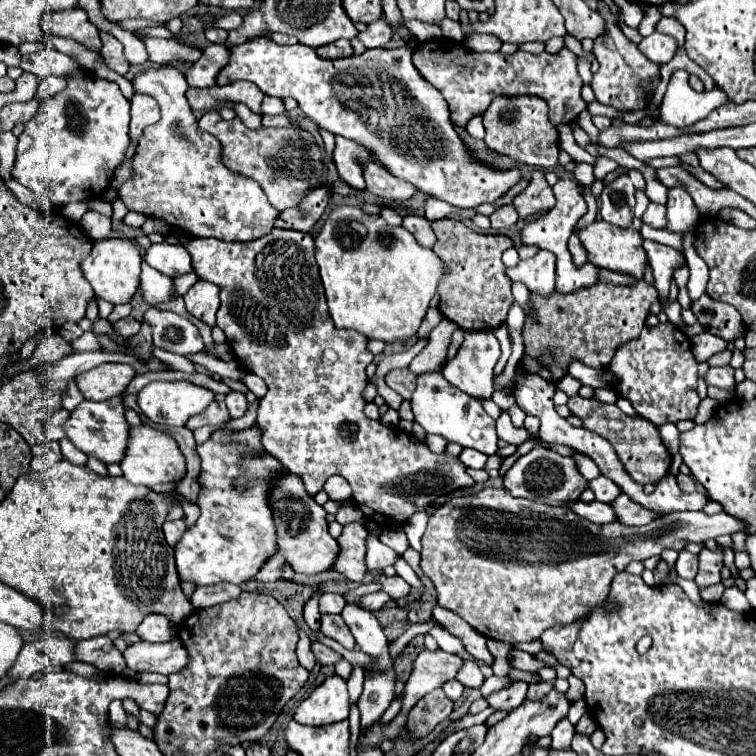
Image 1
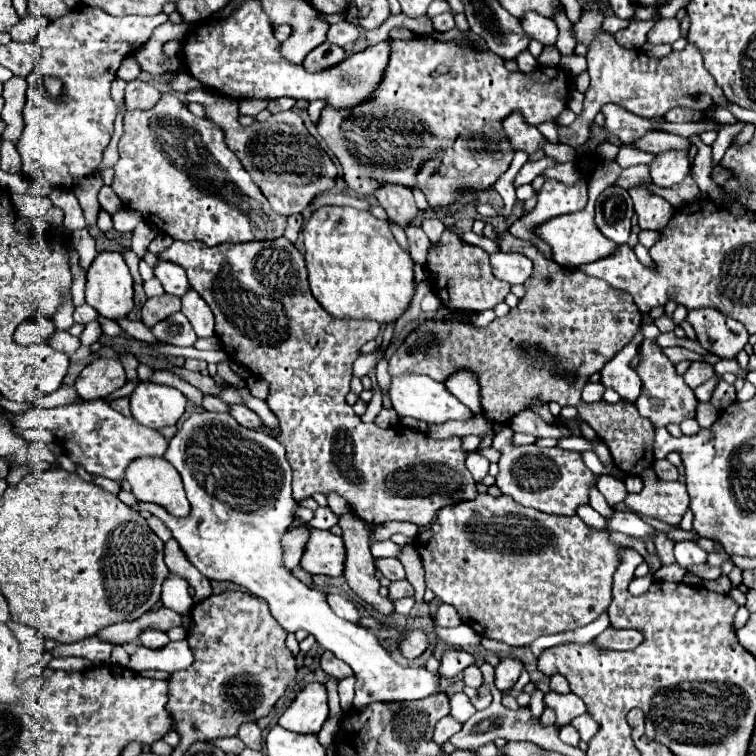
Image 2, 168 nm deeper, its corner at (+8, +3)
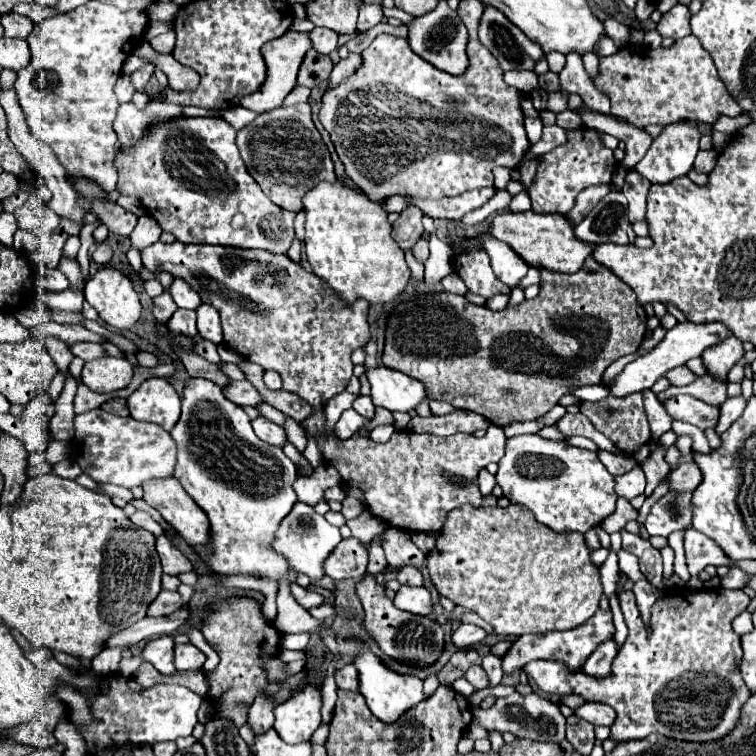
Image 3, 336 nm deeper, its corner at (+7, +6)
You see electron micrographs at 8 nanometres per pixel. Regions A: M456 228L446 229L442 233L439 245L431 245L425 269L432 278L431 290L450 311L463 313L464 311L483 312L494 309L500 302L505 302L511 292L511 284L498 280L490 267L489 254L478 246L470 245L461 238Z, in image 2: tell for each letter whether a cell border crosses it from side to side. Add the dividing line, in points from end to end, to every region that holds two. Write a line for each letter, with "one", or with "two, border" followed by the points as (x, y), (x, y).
A: one

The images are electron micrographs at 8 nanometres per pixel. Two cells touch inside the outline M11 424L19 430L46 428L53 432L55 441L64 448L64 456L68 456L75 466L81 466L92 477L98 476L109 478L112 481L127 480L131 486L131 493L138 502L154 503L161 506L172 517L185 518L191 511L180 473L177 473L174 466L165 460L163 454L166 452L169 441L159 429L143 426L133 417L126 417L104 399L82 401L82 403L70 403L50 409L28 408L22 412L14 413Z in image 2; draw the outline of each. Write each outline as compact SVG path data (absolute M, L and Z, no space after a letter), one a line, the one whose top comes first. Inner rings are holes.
M104 399L70 403L50 409L28 408L14 413L11 424L19 430L46 428L64 448L75 466L81 466L92 477L124 481L128 465L138 458L163 457L169 441L159 429L143 426L133 417L126 417Z
M164 457L138 458L128 465L125 480L138 502L158 504L172 517L185 518L190 514L180 473Z

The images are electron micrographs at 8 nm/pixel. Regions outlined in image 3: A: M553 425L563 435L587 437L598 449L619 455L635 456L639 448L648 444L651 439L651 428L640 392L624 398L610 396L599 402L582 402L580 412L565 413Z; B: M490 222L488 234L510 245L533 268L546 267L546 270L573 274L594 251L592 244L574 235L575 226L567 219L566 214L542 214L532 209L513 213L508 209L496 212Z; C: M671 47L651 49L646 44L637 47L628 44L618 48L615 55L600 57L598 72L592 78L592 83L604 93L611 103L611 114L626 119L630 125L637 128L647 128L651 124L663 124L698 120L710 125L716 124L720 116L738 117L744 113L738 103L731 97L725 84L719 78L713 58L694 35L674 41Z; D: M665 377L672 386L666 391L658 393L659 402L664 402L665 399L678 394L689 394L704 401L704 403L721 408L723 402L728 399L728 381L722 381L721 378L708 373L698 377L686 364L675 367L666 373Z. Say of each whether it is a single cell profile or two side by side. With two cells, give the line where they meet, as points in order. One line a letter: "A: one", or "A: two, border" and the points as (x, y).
A: two, border (580, 412), (601, 433), (624, 453)
B: one
C: one
D: two, border (697, 375), (689, 384), (672, 386)

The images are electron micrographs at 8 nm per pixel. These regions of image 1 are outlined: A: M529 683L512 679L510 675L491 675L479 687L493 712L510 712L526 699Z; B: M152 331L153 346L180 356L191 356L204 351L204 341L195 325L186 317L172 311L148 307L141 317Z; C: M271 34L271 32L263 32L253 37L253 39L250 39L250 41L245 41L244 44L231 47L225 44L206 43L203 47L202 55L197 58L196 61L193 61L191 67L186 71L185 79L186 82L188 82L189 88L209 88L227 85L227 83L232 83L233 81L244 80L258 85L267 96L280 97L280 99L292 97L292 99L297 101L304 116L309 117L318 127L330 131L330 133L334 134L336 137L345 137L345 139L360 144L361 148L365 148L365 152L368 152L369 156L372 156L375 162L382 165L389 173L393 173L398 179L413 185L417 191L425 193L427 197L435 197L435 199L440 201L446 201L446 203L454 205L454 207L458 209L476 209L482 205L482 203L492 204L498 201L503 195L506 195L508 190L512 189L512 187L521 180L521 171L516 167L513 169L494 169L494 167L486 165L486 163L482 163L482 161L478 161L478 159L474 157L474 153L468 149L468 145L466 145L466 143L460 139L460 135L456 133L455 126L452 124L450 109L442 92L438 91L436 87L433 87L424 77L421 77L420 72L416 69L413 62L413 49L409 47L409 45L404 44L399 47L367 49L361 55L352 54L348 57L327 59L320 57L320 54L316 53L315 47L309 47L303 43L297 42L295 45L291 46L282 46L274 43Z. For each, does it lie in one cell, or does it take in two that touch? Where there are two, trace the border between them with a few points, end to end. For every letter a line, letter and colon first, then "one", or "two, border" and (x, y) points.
A: two, border (515, 680), (508, 687), (492, 692), (485, 698)
B: one
C: two, border (230, 47), (230, 60), (218, 74), (216, 79), (217, 85)

